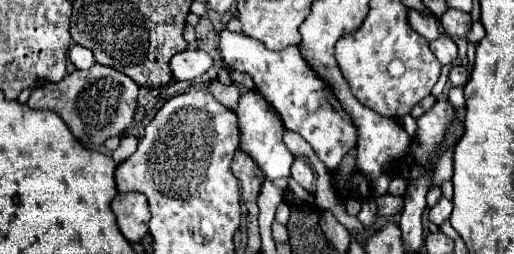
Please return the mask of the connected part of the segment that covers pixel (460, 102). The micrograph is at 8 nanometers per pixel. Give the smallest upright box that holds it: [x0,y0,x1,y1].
[447,88,465,116]

